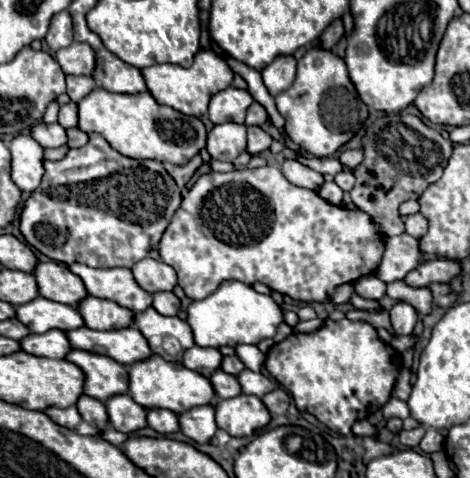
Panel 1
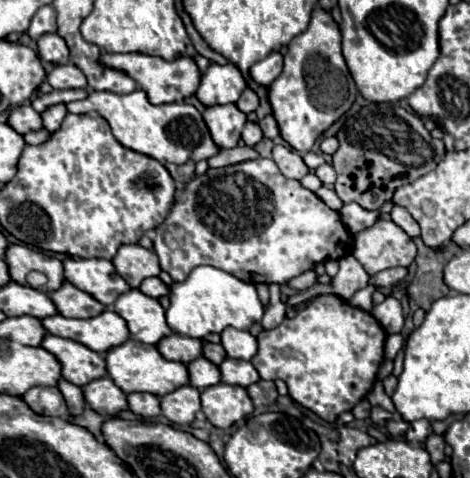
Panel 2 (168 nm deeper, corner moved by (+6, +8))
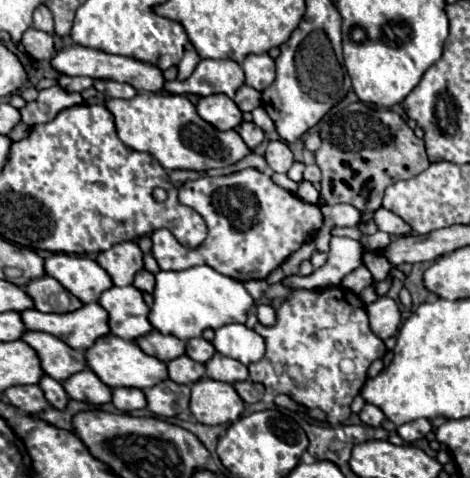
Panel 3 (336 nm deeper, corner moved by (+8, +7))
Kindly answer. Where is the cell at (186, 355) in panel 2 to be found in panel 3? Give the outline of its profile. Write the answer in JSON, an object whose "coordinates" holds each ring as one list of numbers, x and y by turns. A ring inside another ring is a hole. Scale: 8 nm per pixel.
{"coordinates":[[150,331,144,337,134,339,134,343,146,353,152,355,164,363,172,361,172,357,180,357,184,355,184,341,180,341,174,335,162,335,160,331]]}

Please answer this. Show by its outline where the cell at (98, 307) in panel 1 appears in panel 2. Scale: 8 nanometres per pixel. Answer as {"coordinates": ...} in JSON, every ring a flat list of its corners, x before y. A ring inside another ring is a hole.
{"coordinates":[[64,282,60,290,50,294,50,298,56,304,58,312,66,318,94,318,106,310,102,302,98,302,70,282]]}

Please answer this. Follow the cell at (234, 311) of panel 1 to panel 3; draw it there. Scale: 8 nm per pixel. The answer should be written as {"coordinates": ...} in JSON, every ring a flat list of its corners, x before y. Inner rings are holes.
{"coordinates":[[208,265,190,267,184,271,160,271,154,275,154,303,148,313,150,325,160,333,176,335,182,341,202,337,204,329,218,329,228,323,244,323,254,299,244,285,232,277,224,277]]}

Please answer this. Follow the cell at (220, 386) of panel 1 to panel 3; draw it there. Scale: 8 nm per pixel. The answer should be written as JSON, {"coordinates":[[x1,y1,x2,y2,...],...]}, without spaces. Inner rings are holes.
{"coordinates":[[186,355,168,361,166,367,168,367,168,377,170,377,174,383,192,385,194,381,198,381,198,379,204,375,204,365,192,361,192,359,186,357]]}

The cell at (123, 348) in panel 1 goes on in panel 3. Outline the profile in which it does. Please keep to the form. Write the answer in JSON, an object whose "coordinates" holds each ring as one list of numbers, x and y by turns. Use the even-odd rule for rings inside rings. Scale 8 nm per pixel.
{"coordinates":[[86,303,80,309,62,315,26,309,20,317,26,329,50,333,68,343,72,349,84,349,84,345,92,345,96,337,108,335,108,325,104,325,104,309,96,303]]}

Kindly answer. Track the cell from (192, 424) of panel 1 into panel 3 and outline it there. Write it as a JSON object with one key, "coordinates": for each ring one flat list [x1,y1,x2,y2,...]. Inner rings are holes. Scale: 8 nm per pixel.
{"coordinates":[[170,379,160,381,158,385,144,391,146,395,146,409,158,417,174,417,188,409,190,401,190,387,178,385]]}

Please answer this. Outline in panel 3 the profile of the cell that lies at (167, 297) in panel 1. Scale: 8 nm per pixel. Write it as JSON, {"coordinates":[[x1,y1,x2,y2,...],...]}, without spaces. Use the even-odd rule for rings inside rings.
{"coordinates":[[146,269,138,271,136,277,134,277,134,287,138,291,142,291,142,293,152,293,152,289,154,289,154,275,148,273]]}

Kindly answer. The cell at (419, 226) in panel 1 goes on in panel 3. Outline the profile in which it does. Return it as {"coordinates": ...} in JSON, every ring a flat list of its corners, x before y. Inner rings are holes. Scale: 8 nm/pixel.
{"coordinates":[[378,209,376,215,374,215,374,223,378,225,380,231,386,231,390,235,396,235,396,237,402,237,402,235,410,235,410,225,404,223,398,215,394,215,392,211,388,209]]}

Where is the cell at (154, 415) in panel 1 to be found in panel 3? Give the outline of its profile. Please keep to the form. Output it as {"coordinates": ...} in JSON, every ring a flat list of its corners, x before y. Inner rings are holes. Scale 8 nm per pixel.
{"coordinates":[[116,387,112,389,112,405,120,411,134,411,144,409,144,393,140,389,130,387]]}

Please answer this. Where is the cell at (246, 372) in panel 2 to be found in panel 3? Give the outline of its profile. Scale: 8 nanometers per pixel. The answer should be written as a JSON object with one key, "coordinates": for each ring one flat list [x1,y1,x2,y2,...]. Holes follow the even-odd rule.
{"coordinates":[[216,353,206,363,206,377,214,379,214,381,224,381,224,383,238,383,238,381,248,379,248,367,236,359]]}

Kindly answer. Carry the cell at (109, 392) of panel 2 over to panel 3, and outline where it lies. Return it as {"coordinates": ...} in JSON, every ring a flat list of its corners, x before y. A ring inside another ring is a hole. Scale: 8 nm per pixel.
{"coordinates":[[90,369,70,375,62,381,62,387,70,399,84,401,88,405,102,405,110,401,110,387,106,387]]}

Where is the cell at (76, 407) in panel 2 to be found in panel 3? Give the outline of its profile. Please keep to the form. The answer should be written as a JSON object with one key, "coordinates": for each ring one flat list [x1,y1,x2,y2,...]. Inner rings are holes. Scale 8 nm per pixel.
{"coordinates":[[42,375,40,381,38,381,38,387,42,389,46,401,48,401,52,407,56,407,56,409,64,409,64,407,66,407,68,395,64,393,64,387,62,387,58,381,54,381,54,379,48,377,48,375]]}

